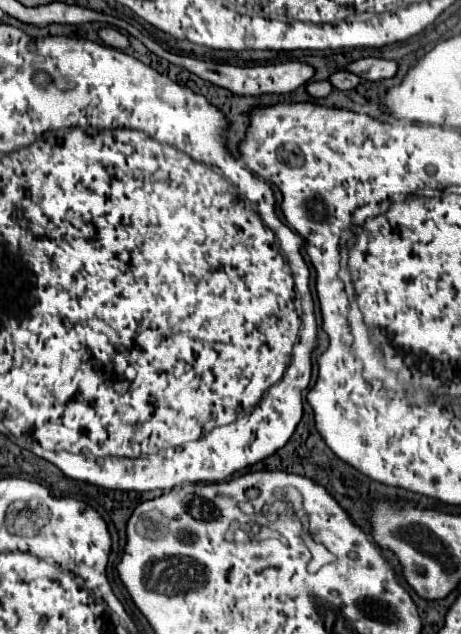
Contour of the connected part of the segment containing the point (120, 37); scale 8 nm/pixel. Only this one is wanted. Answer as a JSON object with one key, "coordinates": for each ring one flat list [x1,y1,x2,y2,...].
{"coordinates":[[101,27,101,29,99,29,99,37,101,37,101,41,103,41,105,45,115,47,115,49,125,49,125,47,129,45,127,37,125,37,123,33,119,33,117,29,113,29,113,27]]}

